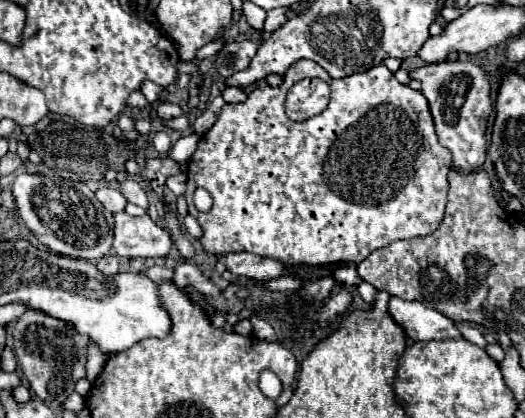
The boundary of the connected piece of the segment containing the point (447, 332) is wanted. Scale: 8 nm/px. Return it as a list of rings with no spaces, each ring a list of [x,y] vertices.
[[[391,298],[391,316],[413,340],[459,340],[461,332],[453,320],[421,302]]]

